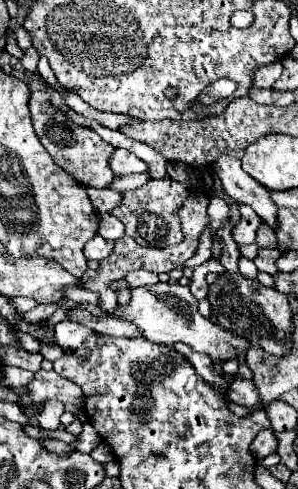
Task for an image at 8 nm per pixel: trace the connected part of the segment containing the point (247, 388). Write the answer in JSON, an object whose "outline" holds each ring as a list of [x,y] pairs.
{"outline":[[[231,381],[229,383],[229,399],[233,403],[239,403],[239,405],[247,405],[251,407],[253,411],[257,407],[261,407],[259,403],[259,395],[255,393],[255,385],[251,381]]]}

